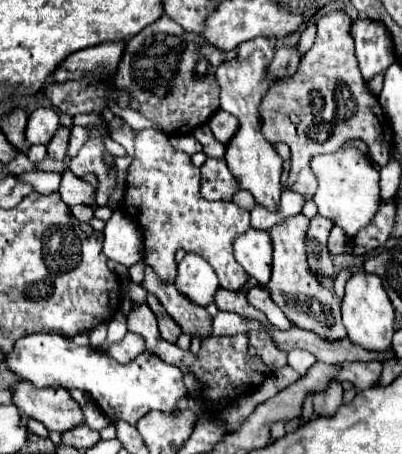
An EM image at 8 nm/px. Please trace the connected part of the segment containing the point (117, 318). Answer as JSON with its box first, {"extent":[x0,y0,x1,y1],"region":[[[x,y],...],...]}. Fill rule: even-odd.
{"extent":[100,311,128,351],"region":[[[118,311],[110,321],[108,321],[108,339],[106,343],[100,347],[102,351],[110,345],[110,343],[116,343],[120,341],[124,335],[128,333],[128,325],[126,325],[126,315],[122,315],[122,311]]]}

